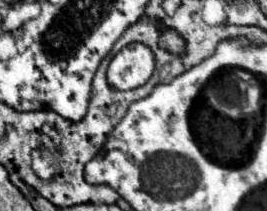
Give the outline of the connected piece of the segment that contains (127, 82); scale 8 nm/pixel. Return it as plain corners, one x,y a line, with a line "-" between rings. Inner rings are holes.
144,44
122,48
106,70
106,80
114,90
134,90
148,82
154,72
154,54

